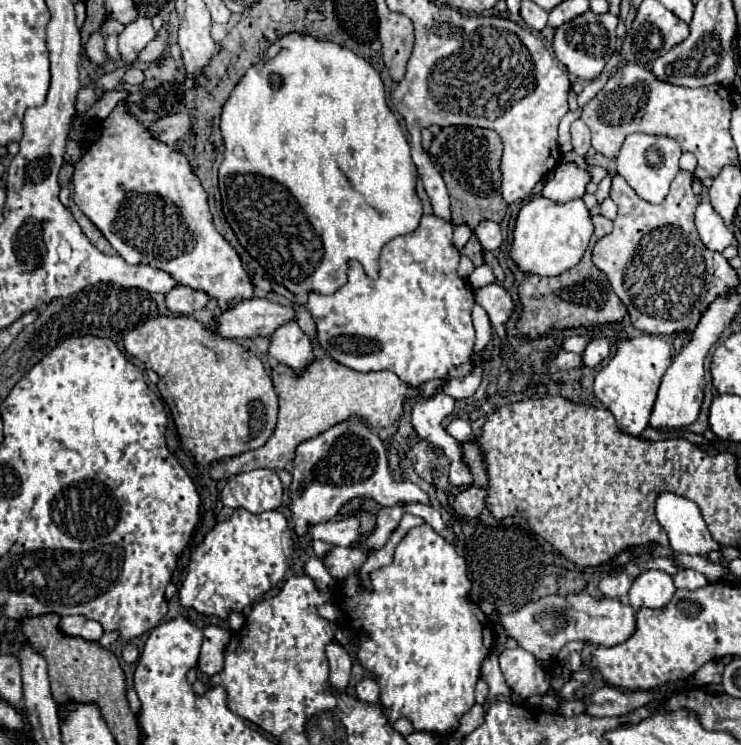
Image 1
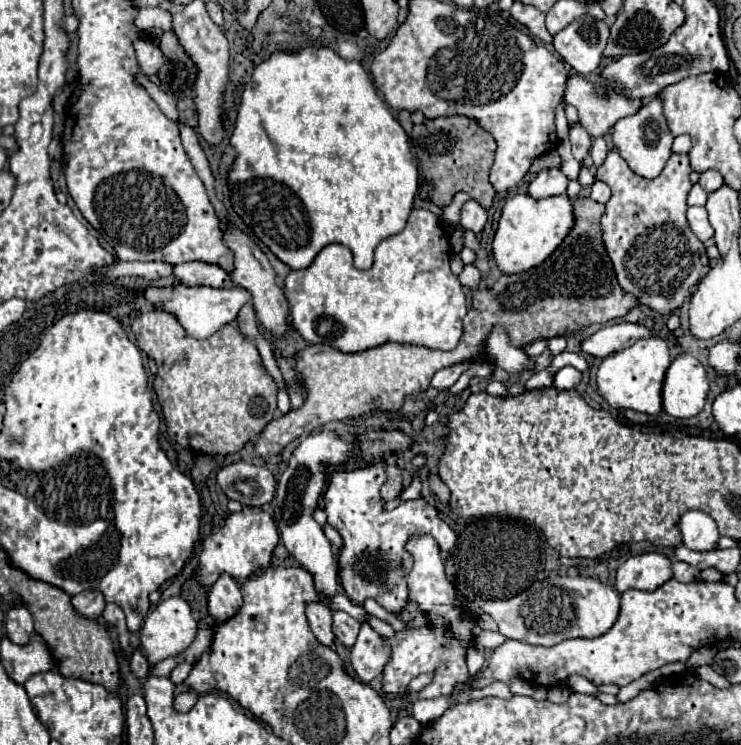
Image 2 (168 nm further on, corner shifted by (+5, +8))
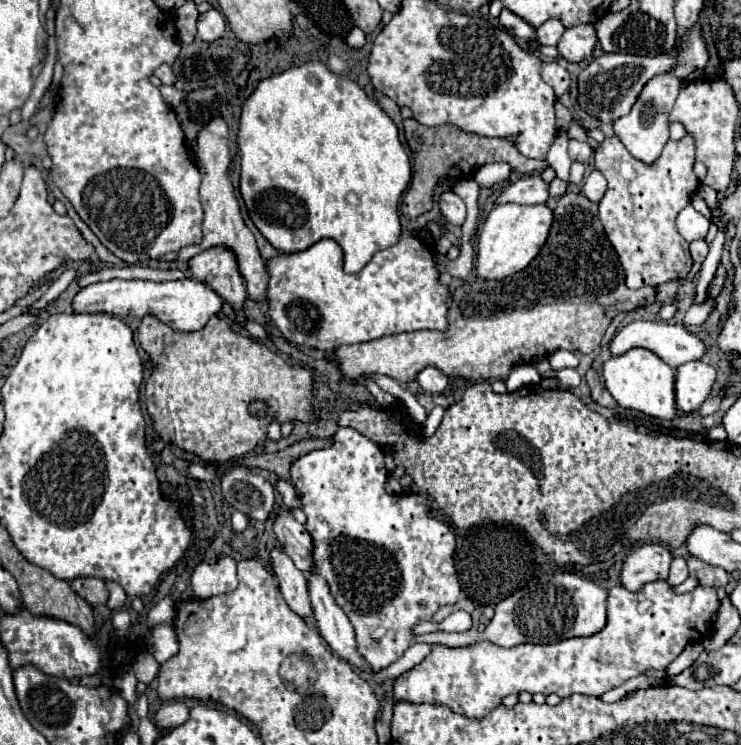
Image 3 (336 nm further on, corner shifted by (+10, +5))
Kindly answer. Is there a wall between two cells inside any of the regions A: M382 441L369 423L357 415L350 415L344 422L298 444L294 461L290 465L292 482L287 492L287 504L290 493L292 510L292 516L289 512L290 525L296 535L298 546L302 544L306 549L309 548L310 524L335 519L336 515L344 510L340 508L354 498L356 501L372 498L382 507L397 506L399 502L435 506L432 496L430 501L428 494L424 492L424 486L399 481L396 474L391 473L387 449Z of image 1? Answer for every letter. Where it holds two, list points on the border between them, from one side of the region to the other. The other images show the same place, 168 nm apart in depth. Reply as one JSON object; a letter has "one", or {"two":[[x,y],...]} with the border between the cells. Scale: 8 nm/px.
{"A":"one"}

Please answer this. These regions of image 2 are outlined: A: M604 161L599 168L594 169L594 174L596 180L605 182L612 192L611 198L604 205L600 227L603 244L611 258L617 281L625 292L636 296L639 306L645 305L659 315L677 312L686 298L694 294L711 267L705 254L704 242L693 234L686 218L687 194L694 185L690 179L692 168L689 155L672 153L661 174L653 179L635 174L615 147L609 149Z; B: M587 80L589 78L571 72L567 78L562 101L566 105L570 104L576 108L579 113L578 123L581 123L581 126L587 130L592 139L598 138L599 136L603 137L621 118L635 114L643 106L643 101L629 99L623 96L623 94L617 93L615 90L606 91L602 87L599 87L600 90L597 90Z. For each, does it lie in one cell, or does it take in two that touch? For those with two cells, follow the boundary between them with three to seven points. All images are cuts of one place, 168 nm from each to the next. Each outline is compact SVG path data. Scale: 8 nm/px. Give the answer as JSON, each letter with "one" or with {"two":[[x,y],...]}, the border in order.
{"A":"one","B":"one"}

